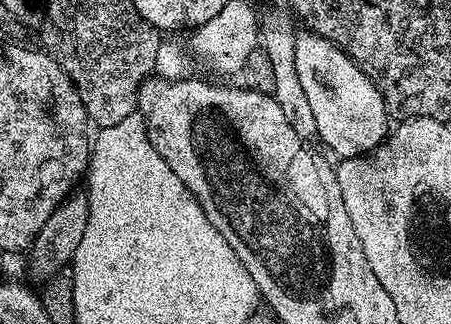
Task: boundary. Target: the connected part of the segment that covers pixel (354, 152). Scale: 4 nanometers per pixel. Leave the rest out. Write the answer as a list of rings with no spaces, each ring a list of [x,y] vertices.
[[[301,31],[297,33],[295,59],[300,84],[315,114],[317,137],[337,159],[360,157],[385,140],[391,129],[391,118],[383,95],[343,49],[318,33]]]

